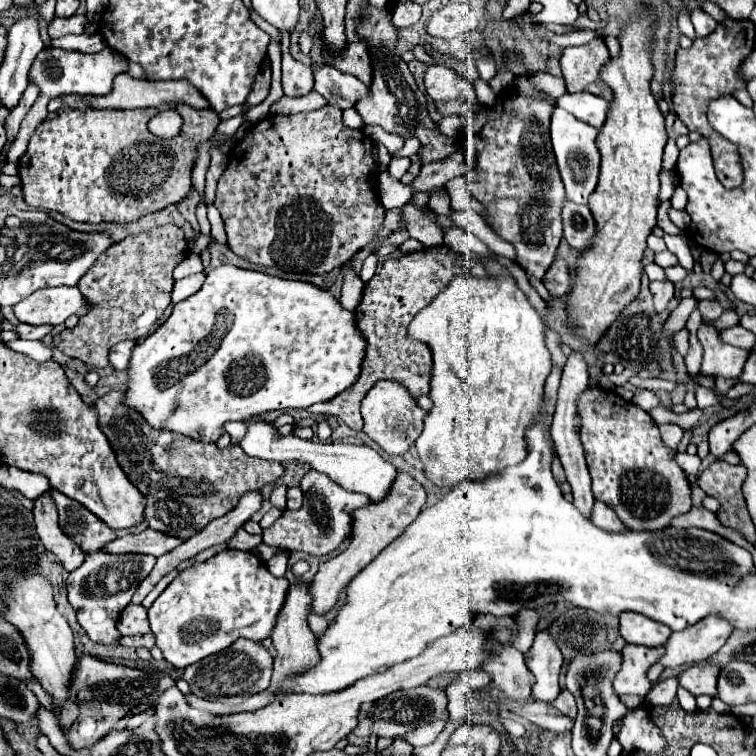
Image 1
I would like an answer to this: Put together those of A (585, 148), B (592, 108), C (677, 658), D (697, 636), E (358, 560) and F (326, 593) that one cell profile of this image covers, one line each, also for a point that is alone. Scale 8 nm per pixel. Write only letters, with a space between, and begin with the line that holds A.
A
B
C D
E F

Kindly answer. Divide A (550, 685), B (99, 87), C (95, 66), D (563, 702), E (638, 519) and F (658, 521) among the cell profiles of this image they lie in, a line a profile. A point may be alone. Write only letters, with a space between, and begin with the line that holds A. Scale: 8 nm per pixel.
A
B C
D
E F

